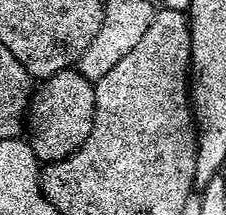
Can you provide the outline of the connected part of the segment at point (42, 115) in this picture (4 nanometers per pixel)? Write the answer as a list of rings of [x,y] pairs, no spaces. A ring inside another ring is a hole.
[[[76,69],[53,75],[37,90],[28,116],[28,142],[41,164],[75,155],[87,143],[97,119],[97,88]]]

